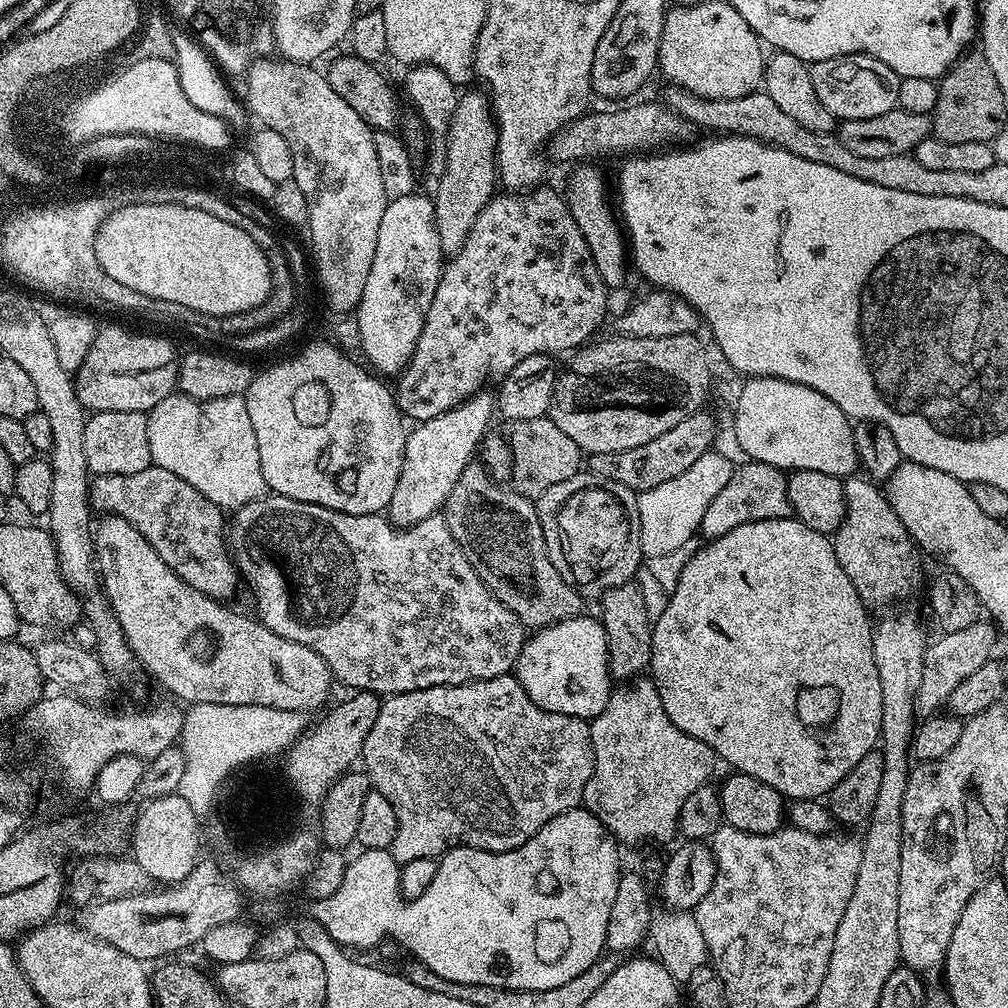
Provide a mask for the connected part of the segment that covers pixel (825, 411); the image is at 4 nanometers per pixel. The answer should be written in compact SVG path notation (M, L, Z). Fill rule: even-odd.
M754 376L743 381L744 389L736 400L736 437L746 450L749 460L757 460L775 468L785 470L818 470L822 474L847 478L857 471L856 447L854 446L854 424L848 415L826 394L818 394L805 384L783 380L777 376Z

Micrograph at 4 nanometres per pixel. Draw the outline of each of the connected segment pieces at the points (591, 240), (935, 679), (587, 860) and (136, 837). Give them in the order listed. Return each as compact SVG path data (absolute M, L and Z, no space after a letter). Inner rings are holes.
M584 162L571 169L572 177L568 180L568 192L566 191L568 209L574 222L578 222L578 230L582 230L582 238L586 238L586 246L590 246L598 274L602 274L609 288L619 288L625 283L624 267L629 267L630 264L630 248L617 209L613 201L612 204L608 201L608 184L604 181L603 174L592 164L595 163Z
M981 618L975 624L966 626L966 630L954 630L937 635L937 640L924 649L922 662L922 683L918 685L918 694L914 698L914 710L917 717L927 718L937 715L945 707L946 701L958 682L970 678L978 666L993 659L998 629L995 624Z
M571 808L546 822L534 838L530 838L522 846L518 846L509 852L487 852L477 848L452 848L449 852L439 857L434 874L434 882L430 882L426 894L422 898L405 900L404 893L400 891L400 865L396 863L389 849L370 850L365 848L357 851L357 856L348 864L348 869L343 869L340 877L338 890L330 894L326 901L326 906L316 913L316 920L330 934L330 938L337 946L345 949L352 948L372 948L375 944L380 944L384 936L389 936L392 940L397 940L406 951L409 952L413 961L424 964L439 977L448 979L450 982L470 983L479 986L494 986L512 991L534 991L534 990L554 990L570 979L578 978L584 970L590 970L590 966L606 951L606 922L610 922L610 909L614 902L614 894L618 891L618 882L622 875L620 868L620 852L618 841L615 836L611 836L590 814L587 808Z
M179 794L147 801L143 807L136 816L136 825L132 828L132 840L130 836L131 859L136 860L146 870L153 882L164 886L179 884L196 869L202 856L201 817L192 809L190 802L186 802L186 798Z

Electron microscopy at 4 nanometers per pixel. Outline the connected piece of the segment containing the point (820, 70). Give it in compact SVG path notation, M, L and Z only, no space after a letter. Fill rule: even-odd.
M862 52L815 61L810 67L810 78L814 82L814 94L818 94L822 106L826 106L837 121L878 118L878 114L886 114L891 108L897 107L901 77L890 70L890 66Z

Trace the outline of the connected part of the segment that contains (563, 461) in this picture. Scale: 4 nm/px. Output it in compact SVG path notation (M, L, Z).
M548 416L504 420L500 425L498 424L485 435L482 441L482 456L484 452L482 463L493 480L499 480L513 492L529 498L539 498L546 490L550 490L550 486L558 486L558 482L566 482L566 478L574 478L581 471L582 453L579 446L574 442L574 438L562 434L562 430L558 430L556 423Z

